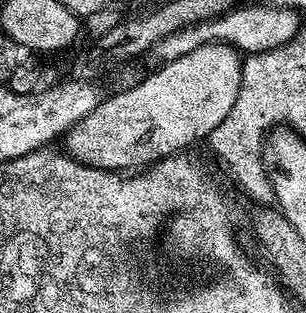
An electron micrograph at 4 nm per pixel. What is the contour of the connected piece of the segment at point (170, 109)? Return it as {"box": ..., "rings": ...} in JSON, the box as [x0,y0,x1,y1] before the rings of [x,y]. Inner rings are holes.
{"box":[66,44,242,170],"rings":[[[207,44],[206,46],[198,46],[198,50],[190,50],[190,54],[182,54],[182,58],[170,61],[169,64],[159,65],[141,84],[136,84],[133,88],[128,88],[125,92],[113,92],[107,95],[96,110],[90,111],[90,114],[82,118],[81,121],[73,126],[66,135],[68,148],[67,155],[74,157],[79,164],[89,164],[91,168],[107,168],[109,170],[143,170],[156,163],[157,160],[165,160],[167,156],[174,156],[188,150],[191,144],[207,141],[208,135],[216,129],[226,118],[226,114],[230,114],[230,106],[234,106],[234,98],[237,97],[240,89],[240,66],[242,63],[241,53],[232,48],[229,44]]]}

